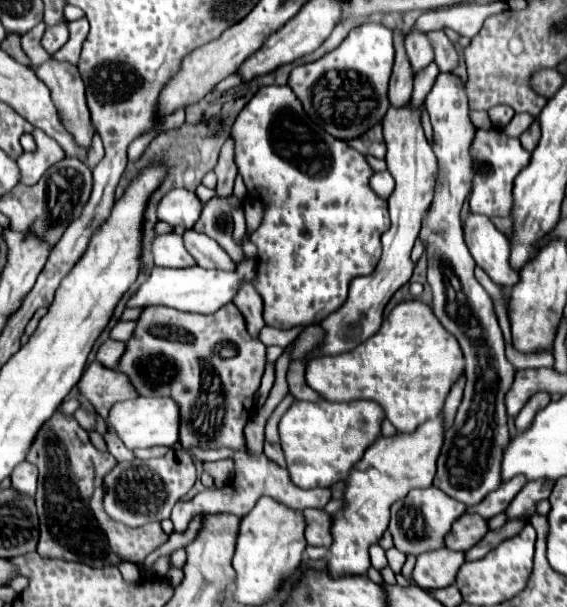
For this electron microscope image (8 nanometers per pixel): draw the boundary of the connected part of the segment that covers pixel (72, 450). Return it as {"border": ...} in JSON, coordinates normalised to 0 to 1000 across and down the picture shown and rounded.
{"border":[[[101,675],[97,685],[90,685],[90,692],[69,705],[62,731],[55,731],[44,758],[69,771],[62,827],[72,873],[65,909],[72,916],[132,923],[157,932],[206,932],[217,923],[245,929],[259,913],[266,913],[298,886],[284,873],[280,860],[231,870],[196,857],[185,847],[182,787],[206,764],[206,758],[189,745],[175,745],[160,731],[157,715],[129,685]]]}

